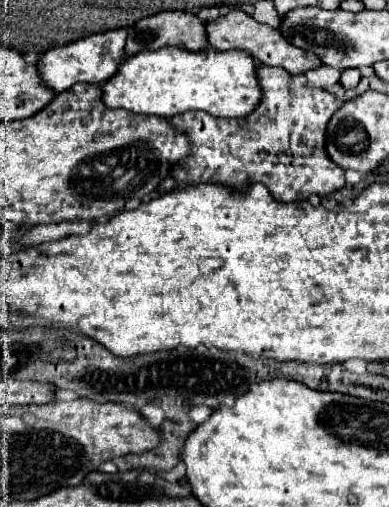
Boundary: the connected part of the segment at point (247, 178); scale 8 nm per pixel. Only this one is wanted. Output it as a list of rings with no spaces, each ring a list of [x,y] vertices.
[[[258,66],[258,80],[264,90],[256,112],[242,120],[222,120],[206,112],[184,112],[170,122],[188,134],[192,154],[178,162],[172,176],[178,182],[216,182],[238,190],[262,182],[278,202],[302,202],[310,194],[326,196],[344,186],[344,170],[330,162],[324,150],[324,134],[330,116],[340,106],[338,100],[312,88],[306,76],[290,76],[284,68]]]

